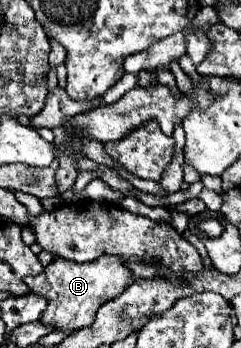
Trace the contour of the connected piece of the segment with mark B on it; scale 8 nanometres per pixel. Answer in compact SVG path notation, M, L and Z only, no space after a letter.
M106 254L86 264L72 264L70 260L56 258L44 268L44 272L40 272L38 276L28 276L24 282L34 294L40 294L48 300L48 308L40 320L46 324L54 324L58 330L74 332L84 326L90 326L96 320L98 306L122 294L124 288L130 286L132 278L130 268L126 268L124 260Z

